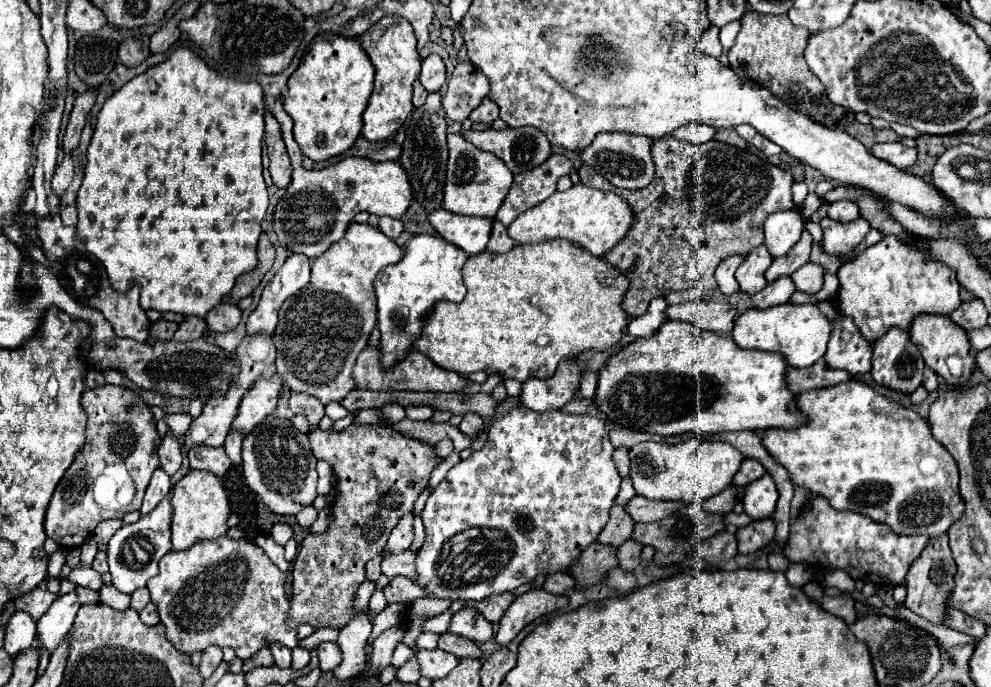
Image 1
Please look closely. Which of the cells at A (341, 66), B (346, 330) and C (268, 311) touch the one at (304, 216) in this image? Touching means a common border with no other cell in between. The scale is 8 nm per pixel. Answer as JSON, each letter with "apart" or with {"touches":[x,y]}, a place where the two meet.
{"A":{"touches":[292,128]},"B":{"touches":[334,242]},"C":{"touches":[300,254]}}

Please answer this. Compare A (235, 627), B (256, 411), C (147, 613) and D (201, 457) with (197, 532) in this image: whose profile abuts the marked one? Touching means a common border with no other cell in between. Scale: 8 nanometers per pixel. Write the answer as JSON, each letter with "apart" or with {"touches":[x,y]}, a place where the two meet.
{"A":{"touches":[196,540]},"B":"apart","C":"apart","D":{"touches":[208,471]}}

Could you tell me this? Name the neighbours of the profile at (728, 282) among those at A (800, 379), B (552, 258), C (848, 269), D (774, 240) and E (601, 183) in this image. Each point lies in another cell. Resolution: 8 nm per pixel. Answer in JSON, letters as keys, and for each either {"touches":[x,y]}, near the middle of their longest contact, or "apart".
{"A":"apart","B":"apart","C":"apart","D":"apart","E":{"touches":[719,265]}}

